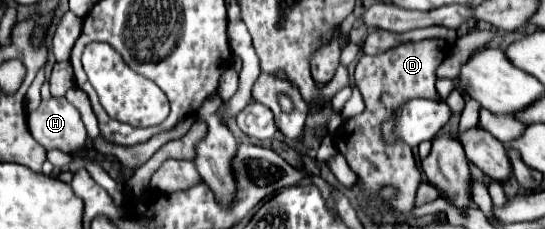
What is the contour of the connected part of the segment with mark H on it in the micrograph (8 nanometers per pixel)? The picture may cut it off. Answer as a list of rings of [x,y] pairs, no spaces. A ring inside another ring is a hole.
[[[51,97],[41,101],[41,105],[27,117],[31,135],[45,149],[61,149],[65,153],[75,153],[91,147],[81,115],[65,97]]]

